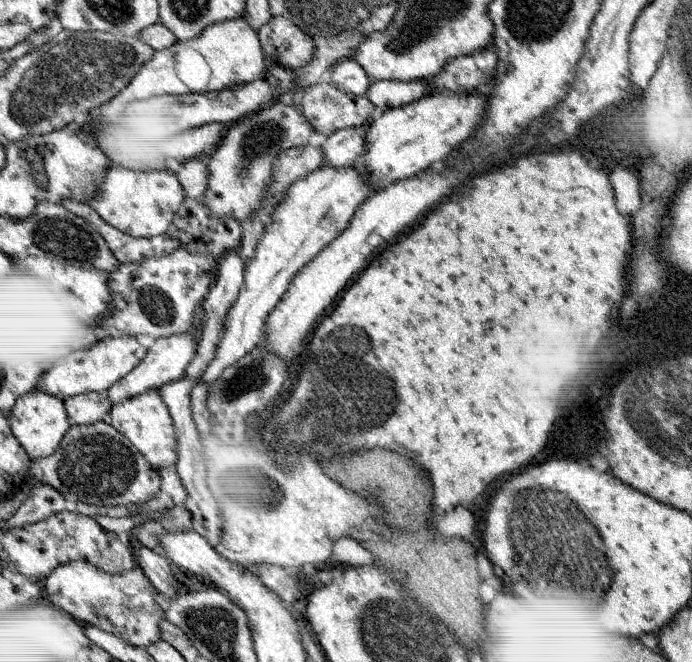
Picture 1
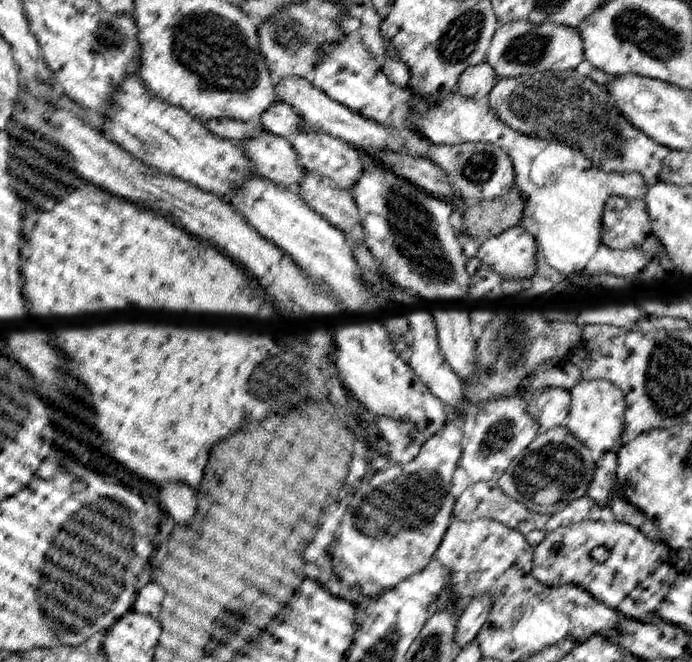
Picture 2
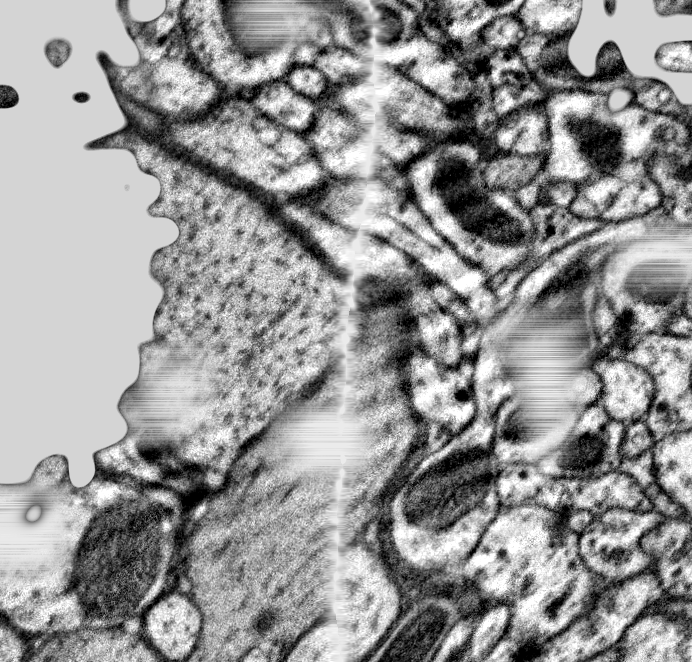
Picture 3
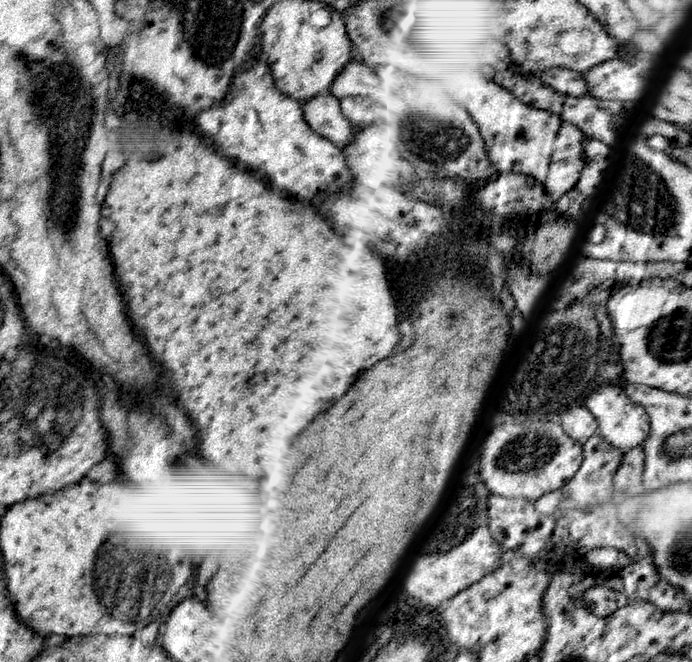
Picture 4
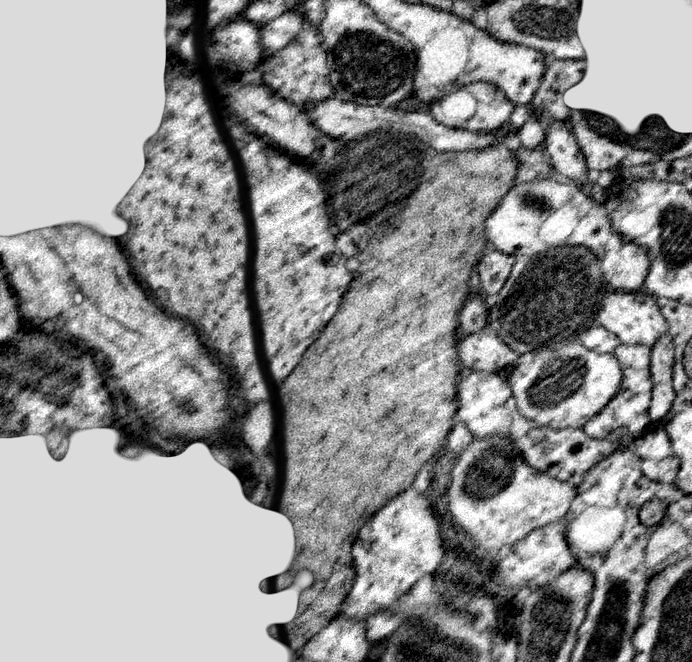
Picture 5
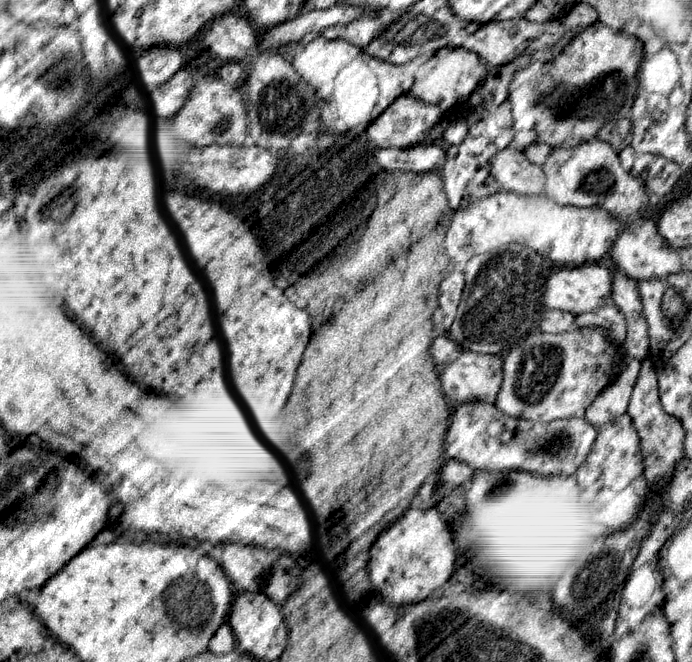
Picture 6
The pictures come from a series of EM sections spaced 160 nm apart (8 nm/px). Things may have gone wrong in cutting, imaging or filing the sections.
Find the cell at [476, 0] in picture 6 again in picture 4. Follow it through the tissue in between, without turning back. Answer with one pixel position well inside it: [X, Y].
[673, 95]

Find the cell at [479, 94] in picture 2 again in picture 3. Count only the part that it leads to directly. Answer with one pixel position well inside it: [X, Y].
[503, 33]

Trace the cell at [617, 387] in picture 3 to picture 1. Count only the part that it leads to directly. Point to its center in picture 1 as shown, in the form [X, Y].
[38, 421]

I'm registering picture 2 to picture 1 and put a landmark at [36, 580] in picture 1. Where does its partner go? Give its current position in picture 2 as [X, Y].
[616, 593]

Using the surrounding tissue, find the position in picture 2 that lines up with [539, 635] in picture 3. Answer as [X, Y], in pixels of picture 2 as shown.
[500, 656]

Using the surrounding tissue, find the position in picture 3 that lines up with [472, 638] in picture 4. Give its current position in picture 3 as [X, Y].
[488, 607]

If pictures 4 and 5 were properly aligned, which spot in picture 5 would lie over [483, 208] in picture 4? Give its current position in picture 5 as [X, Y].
[427, 128]

